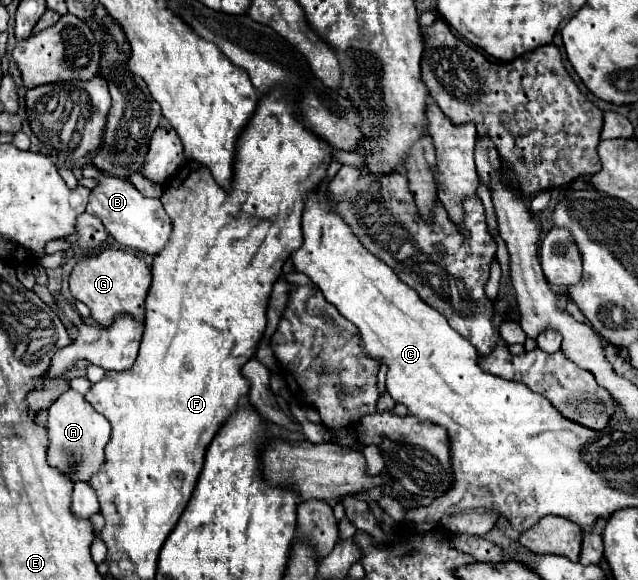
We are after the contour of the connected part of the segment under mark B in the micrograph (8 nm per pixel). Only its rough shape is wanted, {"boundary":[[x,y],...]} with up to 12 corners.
{"boundary":[[94,165],[86,211],[122,245],[158,255],[170,217],[158,199]]}

